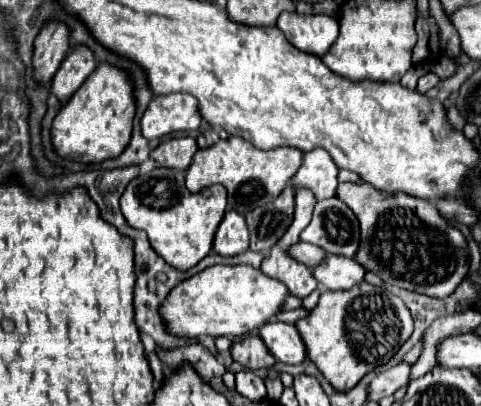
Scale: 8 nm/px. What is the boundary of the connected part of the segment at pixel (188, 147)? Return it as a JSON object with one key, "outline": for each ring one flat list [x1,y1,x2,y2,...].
{"outline":[[172,138,162,142,158,148,152,150,152,156,156,162,160,162,160,166,166,168,180,168,186,170,192,162,194,152,198,150,198,144,194,138]]}

